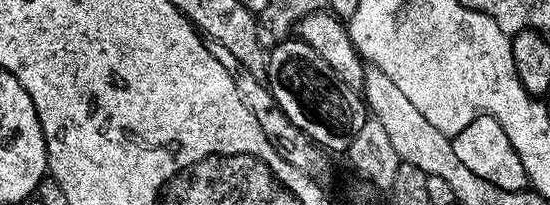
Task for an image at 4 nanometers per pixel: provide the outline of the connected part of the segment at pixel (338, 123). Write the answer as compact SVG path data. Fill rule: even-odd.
M284 40L270 47L265 81L279 110L324 151L346 152L353 144L353 136L361 132L361 124L369 117L360 91L345 84L320 54L304 42Z

